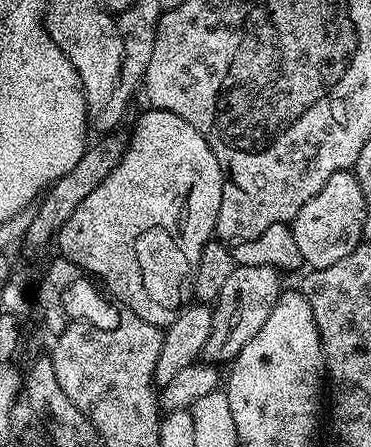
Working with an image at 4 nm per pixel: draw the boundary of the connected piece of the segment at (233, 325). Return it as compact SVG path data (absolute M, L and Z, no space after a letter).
M237 265L230 275L226 287L222 287L222 295L215 302L212 314L212 330L210 339L206 339L202 357L208 363L231 363L234 358L262 331L262 323L270 319L270 311L280 301L282 286L280 286L281 270L270 267L246 267Z

